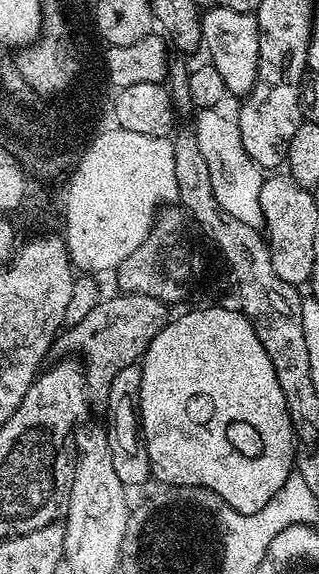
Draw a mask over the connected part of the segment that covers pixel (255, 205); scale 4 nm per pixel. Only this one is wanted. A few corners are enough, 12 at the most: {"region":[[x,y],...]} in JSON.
{"region":[[199,110],[192,130],[216,201],[263,226],[263,168],[237,118]]}

